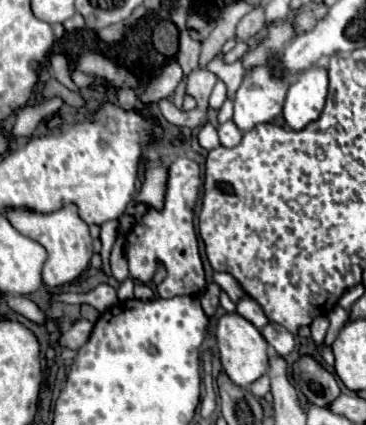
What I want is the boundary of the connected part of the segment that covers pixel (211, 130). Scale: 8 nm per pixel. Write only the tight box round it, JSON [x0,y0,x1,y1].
[197,121,219,151]

